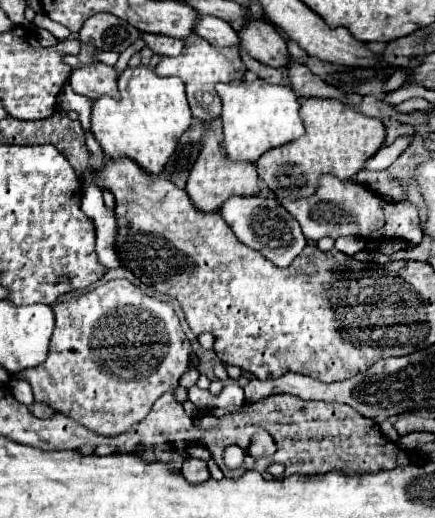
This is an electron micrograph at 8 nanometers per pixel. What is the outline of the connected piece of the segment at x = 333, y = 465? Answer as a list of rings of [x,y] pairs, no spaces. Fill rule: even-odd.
[[[170,390],[154,402],[150,414],[142,420],[142,424],[136,426],[136,430],[112,438],[112,444],[116,444],[118,454],[136,454],[144,462],[162,462],[170,466],[172,472],[180,472],[182,462],[190,458],[188,446],[200,444],[212,454],[212,460],[220,466],[226,478],[240,478],[248,470],[258,470],[264,476],[266,468],[274,462],[286,466],[284,476],[308,476],[308,472],[310,476],[314,476],[332,470],[340,470],[346,476],[362,476],[392,470],[400,462],[408,462],[408,454],[402,452],[396,442],[386,440],[374,420],[364,418],[354,408],[336,402],[302,400],[290,394],[276,394],[252,404],[244,404],[244,408],[240,408],[238,412],[214,410],[202,416],[188,416],[182,402],[176,400],[176,390]],[[256,430],[270,432],[278,446],[276,454],[268,458],[252,458],[248,454],[238,470],[228,470],[222,462],[222,450],[230,444],[240,444],[244,450],[248,450],[250,438]]]

